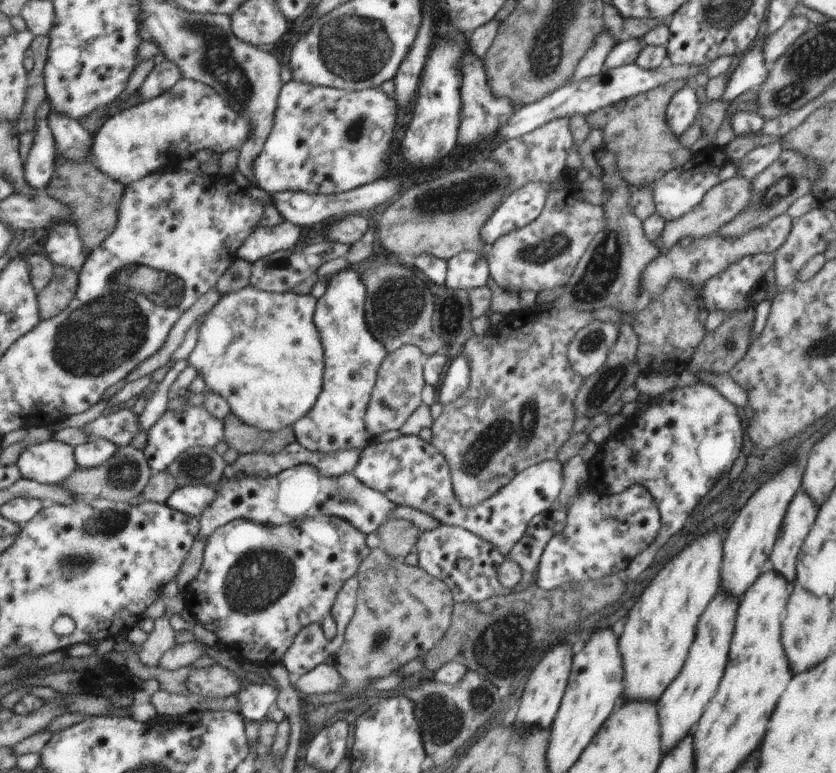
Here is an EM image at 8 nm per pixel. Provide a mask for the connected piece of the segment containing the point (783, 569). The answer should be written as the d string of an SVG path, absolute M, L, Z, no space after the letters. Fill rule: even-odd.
M806 491L800 492L792 508L788 509L788 520L784 520L784 528L780 528L780 540L775 540L776 552L772 552L769 560L770 568L785 576L785 579L795 580L797 575L797 560L804 539L808 536L818 508L812 496Z

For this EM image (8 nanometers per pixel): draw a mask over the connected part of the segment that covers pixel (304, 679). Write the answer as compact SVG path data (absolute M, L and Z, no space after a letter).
M320 664L318 668L314 668L312 672L300 676L300 678L292 684L293 687L307 695L325 694L328 692L339 692L346 684L346 680L338 671L336 666L328 666Z

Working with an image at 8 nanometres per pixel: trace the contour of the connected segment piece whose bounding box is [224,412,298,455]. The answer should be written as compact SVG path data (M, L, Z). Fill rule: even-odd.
M234 412L224 421L227 424L225 440L242 455L262 451L277 453L298 441L293 426L283 428L282 431L267 432L250 426Z

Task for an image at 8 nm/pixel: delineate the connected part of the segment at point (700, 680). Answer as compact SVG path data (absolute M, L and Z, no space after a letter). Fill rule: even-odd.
M720 590L720 596L712 600L712 608L704 612L704 620L700 620L700 636L696 636L696 644L692 644L692 660L688 660L688 668L684 668L684 676L676 678L676 684L664 692L660 704L664 704L664 746L672 748L680 742L690 728L698 722L704 712L704 706L714 696L718 682L724 674L728 662L730 638L734 632L734 622L739 607L740 598L729 592Z

